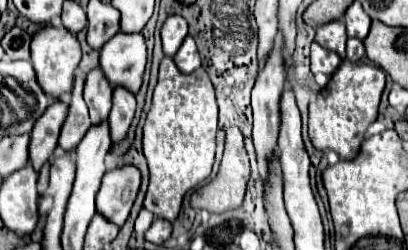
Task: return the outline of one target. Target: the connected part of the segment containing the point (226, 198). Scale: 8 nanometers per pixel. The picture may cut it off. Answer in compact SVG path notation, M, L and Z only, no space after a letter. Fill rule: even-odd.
M229 128L227 136L225 136L225 154L223 154L219 172L209 184L197 188L191 194L191 206L195 210L201 208L207 212L227 212L227 210L239 208L239 204L243 202L247 180L249 180L249 158L247 158L247 152L243 148L243 134L239 132L239 128Z

